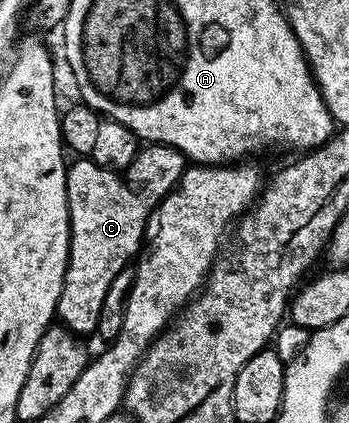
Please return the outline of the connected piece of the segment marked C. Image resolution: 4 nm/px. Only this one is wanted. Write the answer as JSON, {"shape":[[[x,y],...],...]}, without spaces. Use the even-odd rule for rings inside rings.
{"shape":[[[149,144],[120,172],[90,162],[88,158],[78,157],[76,161],[65,172],[69,201],[69,263],[57,301],[56,317],[65,329],[86,336],[96,331],[111,280],[126,273],[128,266],[125,265],[138,257],[147,238],[149,220],[187,169],[187,159],[172,146]]]}

